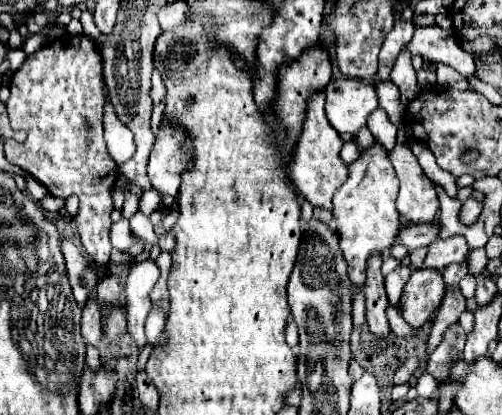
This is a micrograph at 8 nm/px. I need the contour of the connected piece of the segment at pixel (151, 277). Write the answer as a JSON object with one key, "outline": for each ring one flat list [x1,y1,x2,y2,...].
{"outline":[[144,259,130,267,130,273,124,283,128,331,136,339,138,347,144,347,148,343,146,335,144,335,144,321,152,307,150,291,154,289,158,277,160,277,160,269,158,269,156,261]]}

